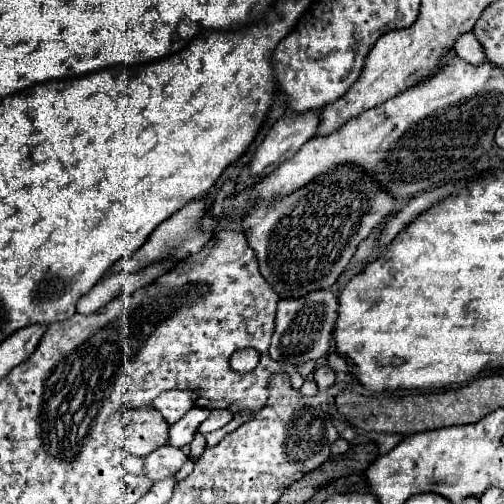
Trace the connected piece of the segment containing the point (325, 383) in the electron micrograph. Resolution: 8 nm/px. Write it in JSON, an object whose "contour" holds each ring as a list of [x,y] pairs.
{"contour":[[[319,367],[319,369],[315,369],[313,375],[315,375],[319,389],[327,389],[335,383],[335,371],[331,367]]]}

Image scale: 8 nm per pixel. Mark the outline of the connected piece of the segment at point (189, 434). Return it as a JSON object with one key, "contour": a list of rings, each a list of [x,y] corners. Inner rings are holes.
{"contour":[[[193,407],[189,409],[189,413],[179,419],[175,425],[171,425],[169,429],[169,445],[173,447],[183,447],[187,443],[191,443],[193,435],[199,431],[199,425],[209,417],[209,411],[203,407]]]}

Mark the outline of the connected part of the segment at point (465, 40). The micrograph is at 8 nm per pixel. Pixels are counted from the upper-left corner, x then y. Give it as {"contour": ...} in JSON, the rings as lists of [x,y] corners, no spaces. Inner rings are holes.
{"contour":[[[465,33],[463,37],[457,39],[457,43],[455,43],[455,53],[457,53],[457,57],[465,59],[467,63],[475,63],[475,65],[481,65],[481,63],[487,59],[483,47],[481,47],[479,41],[473,37],[473,33]]]}

